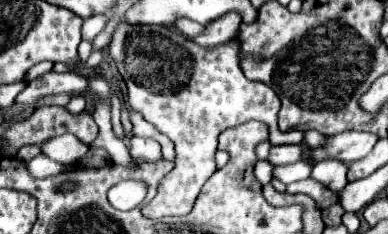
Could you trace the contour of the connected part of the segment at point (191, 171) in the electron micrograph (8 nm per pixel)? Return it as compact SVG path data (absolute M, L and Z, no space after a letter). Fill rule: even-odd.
M120 18L118 28L112 34L112 40L108 44L108 56L114 60L120 76L124 78L128 86L128 104L134 112L140 112L148 122L152 122L162 134L166 134L176 144L176 168L168 172L160 184L158 194L142 206L142 214L146 218L164 218L164 216L182 216L192 210L192 204L202 188L202 184L216 172L216 146L218 146L218 134L226 128L244 124L248 120L260 120L270 130L270 144L302 144L304 134L300 130L288 130L280 132L278 128L278 110L280 100L276 92L262 84L246 80L244 72L240 70L240 44L236 40L230 40L214 50L204 50L196 42L188 40L178 32L178 28L172 26L140 26L140 24L128 24L126 18Z

